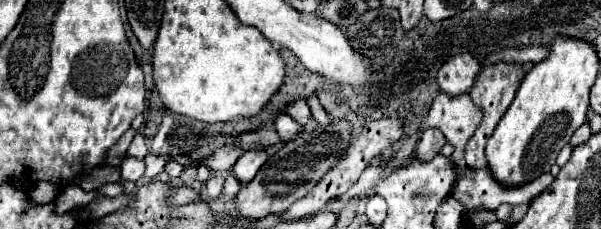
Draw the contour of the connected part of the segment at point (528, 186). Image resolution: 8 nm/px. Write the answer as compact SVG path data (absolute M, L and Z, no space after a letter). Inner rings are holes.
M476 170L456 180L454 184L454 198L458 198L466 208L484 206L488 210L496 210L502 202L512 206L528 204L534 196L538 196L550 182L552 174L546 172L540 178L520 184L520 186L506 186L498 182L490 170Z

